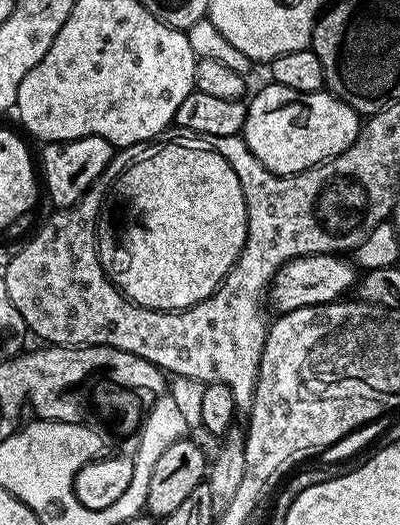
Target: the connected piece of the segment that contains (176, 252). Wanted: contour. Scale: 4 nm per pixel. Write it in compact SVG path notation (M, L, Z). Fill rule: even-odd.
M173 142L170 146L161 146L158 150L151 151L146 158L141 158L138 162L130 161L125 169L116 175L116 178L117 190L121 193L121 202L125 205L126 212L129 213L129 219L126 220L125 227L122 228L117 242L115 239L109 238L106 242L104 239L100 243L101 267L105 269L106 276L134 304L152 310L186 310L211 297L224 282L230 268L237 262L242 248L245 246L246 230L249 227L249 217L246 214L246 200L243 196L242 185L239 183L235 170L231 168L231 164L227 160L223 160L223 156L219 156L219 152L207 150L200 144L180 146L179 143Z

